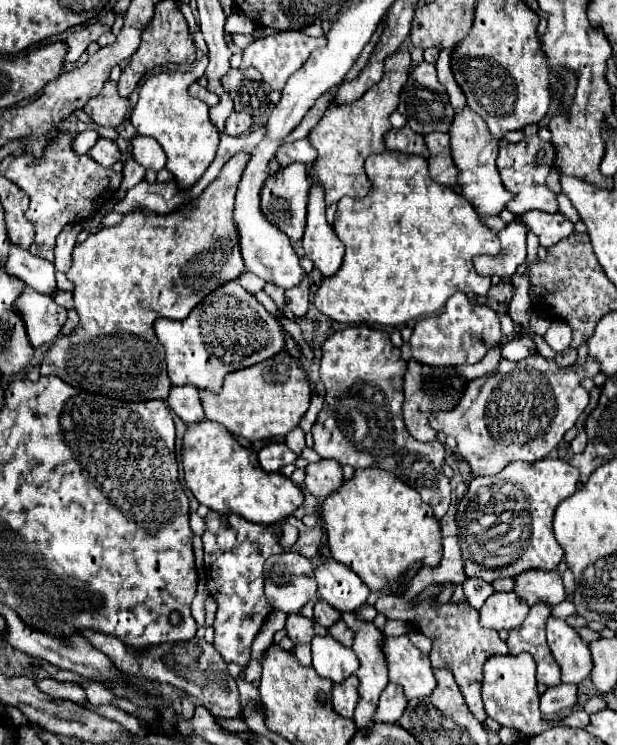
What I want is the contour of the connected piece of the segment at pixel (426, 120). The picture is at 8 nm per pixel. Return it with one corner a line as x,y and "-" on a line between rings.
422,61
420,65
416,65
410,71
408,81
406,81
406,85
402,87
402,93
400,93
398,111
406,117
410,129
414,129
416,133
422,133
422,135
428,135
428,133
434,133
434,131
448,133
448,129
454,121
454,111
450,107
446,89
440,85
440,81
436,77
436,67
432,63

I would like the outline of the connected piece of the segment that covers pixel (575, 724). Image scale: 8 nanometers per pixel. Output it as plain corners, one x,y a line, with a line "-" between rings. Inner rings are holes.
574,711
560,722
572,728
584,729
588,725
588,715
586,715
586,711

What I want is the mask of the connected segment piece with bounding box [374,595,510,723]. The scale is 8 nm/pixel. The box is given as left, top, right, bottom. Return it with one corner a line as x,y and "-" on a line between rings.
382,595
374,607
378,609
378,613
382,613
386,617
404,619
404,621
412,623
420,633
424,633
426,637
432,639
432,651
430,651
432,667
452,669
454,679
464,693
464,699
466,699
470,713
480,723
484,723
486,713
482,709
482,697
480,697
480,681
484,677
482,667
496,653
500,653
500,655
510,653
506,641
502,641
498,637
498,631
482,627
478,611
466,603
464,605
456,605
456,603
438,605
438,603
434,603
434,599
426,599
426,601
418,603
416,607
410,607
410,601
404,601
398,595

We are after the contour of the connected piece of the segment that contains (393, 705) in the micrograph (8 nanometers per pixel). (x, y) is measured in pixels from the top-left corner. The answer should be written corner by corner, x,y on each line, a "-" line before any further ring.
388,683
380,695
380,703
376,709
376,721
378,723
396,723
398,717
402,717
406,703
408,703
408,699
402,693
402,687

